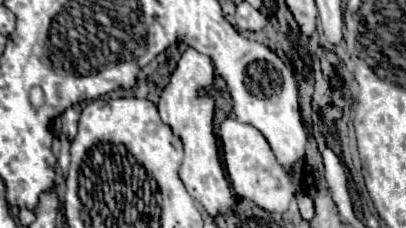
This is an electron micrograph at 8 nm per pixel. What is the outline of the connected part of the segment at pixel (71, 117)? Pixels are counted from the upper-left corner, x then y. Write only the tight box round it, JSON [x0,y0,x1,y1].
[60,108,80,141]

